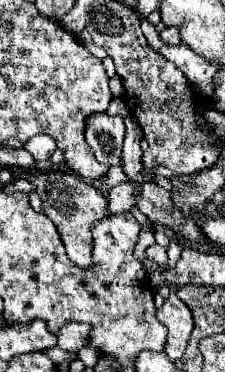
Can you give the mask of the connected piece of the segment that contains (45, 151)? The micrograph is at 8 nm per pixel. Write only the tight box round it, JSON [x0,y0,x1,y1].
[24,136,56,160]

